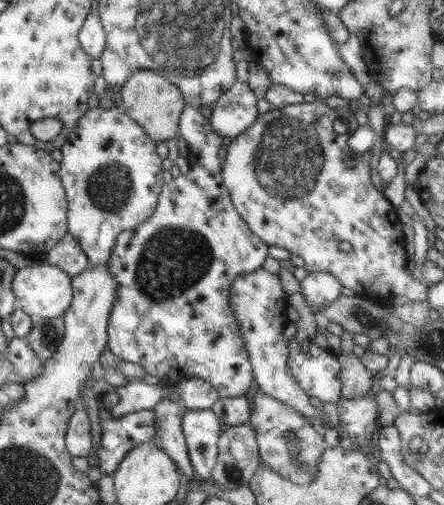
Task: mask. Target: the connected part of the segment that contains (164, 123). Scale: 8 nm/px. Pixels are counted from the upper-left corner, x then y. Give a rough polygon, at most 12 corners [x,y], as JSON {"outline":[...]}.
{"outline":[[150,70],[121,86],[122,105],[157,146],[179,134],[179,86]]}

